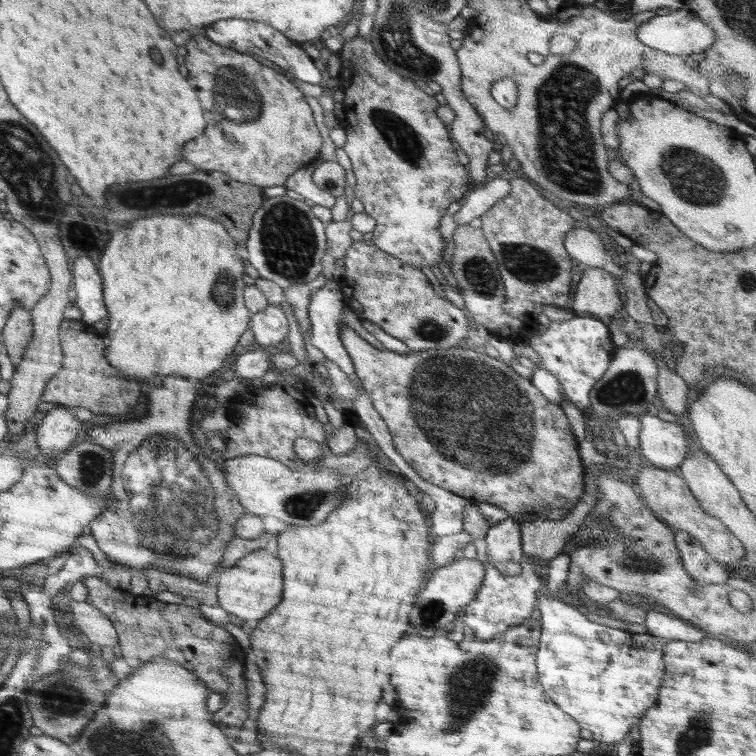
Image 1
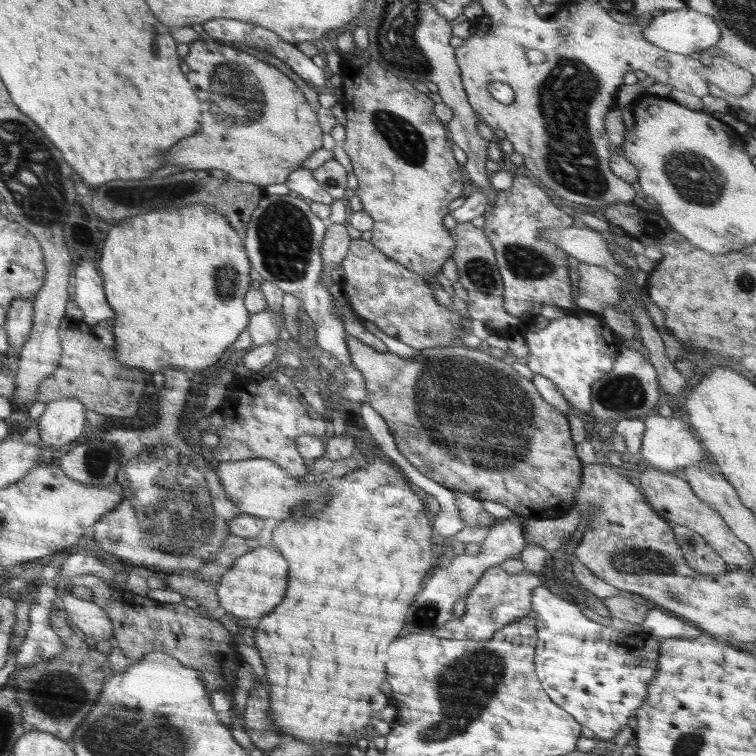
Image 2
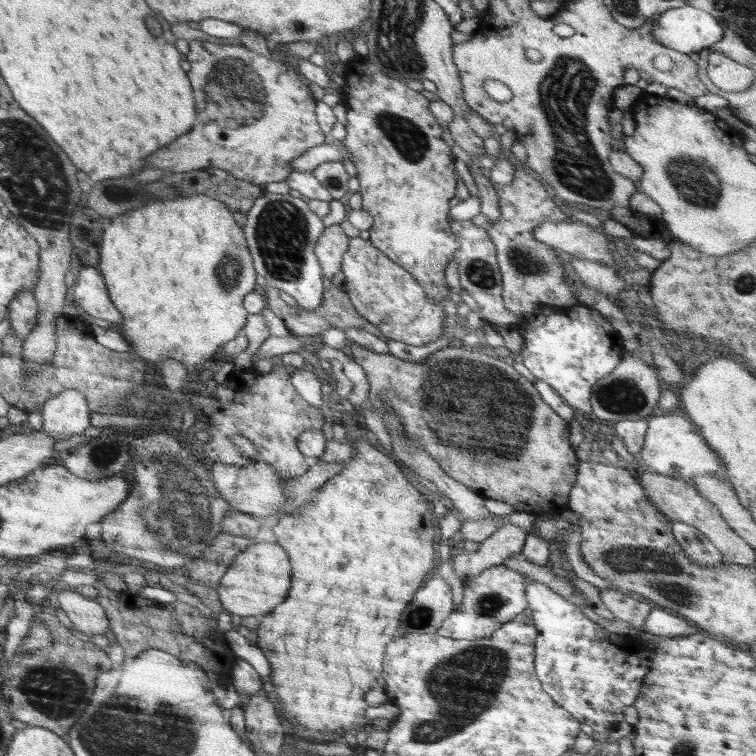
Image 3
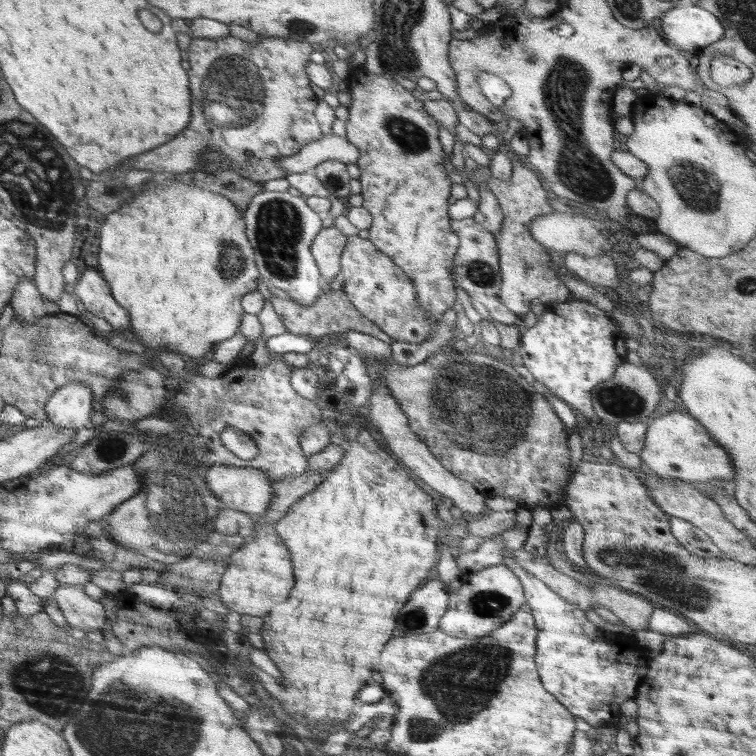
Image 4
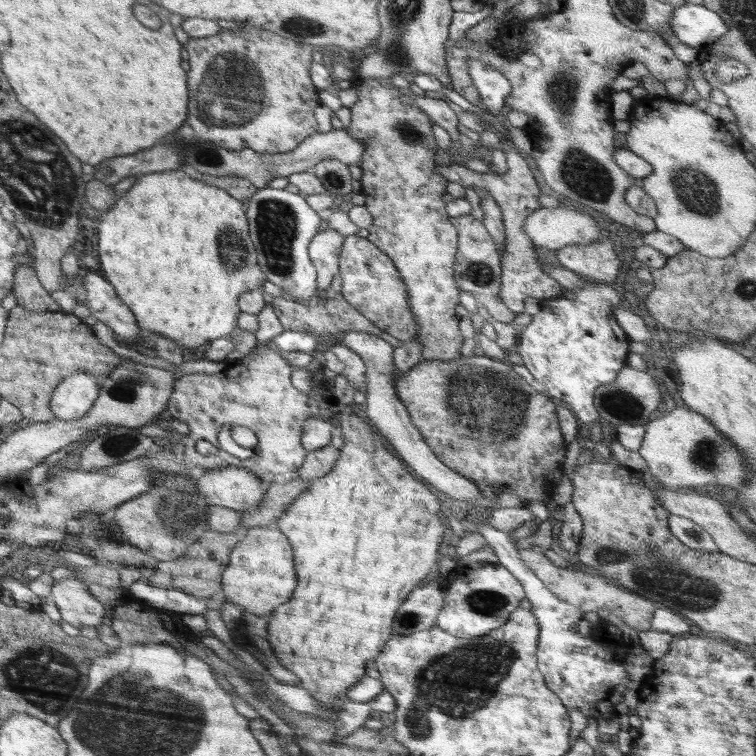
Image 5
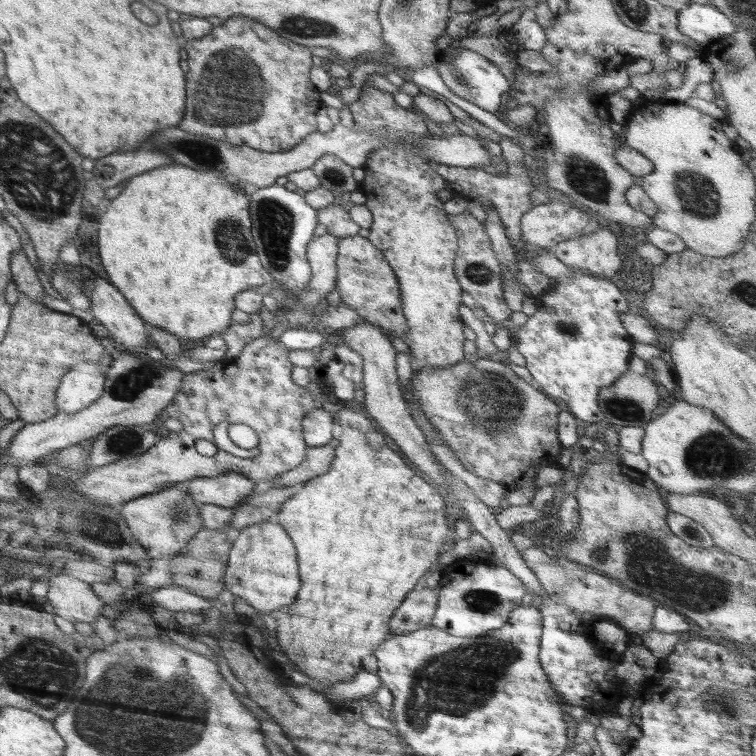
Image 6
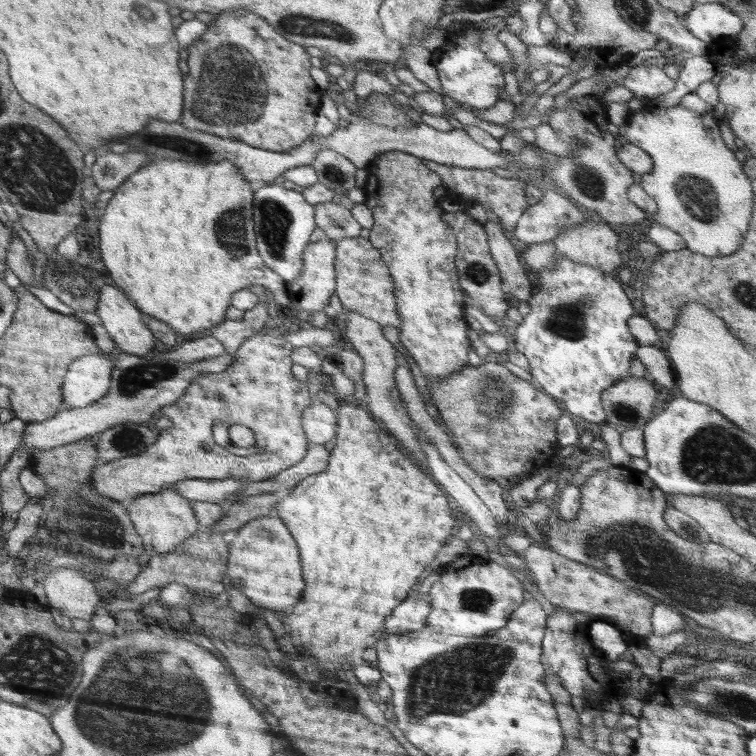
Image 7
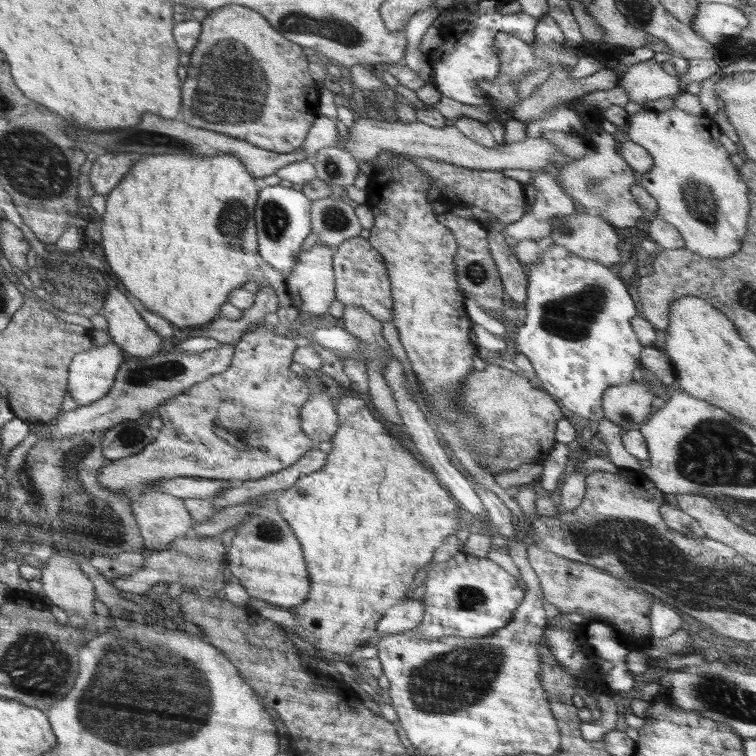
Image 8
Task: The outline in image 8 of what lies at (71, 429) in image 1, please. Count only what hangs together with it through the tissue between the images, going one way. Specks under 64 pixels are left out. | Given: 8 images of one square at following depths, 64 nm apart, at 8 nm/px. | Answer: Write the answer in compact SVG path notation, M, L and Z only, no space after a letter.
M112 339L103 346L92 346L88 351L74 355L67 372L67 389L75 402L79 406L86 406L106 396L110 388L112 388L120 364L124 362L127 355L122 347L114 343Z

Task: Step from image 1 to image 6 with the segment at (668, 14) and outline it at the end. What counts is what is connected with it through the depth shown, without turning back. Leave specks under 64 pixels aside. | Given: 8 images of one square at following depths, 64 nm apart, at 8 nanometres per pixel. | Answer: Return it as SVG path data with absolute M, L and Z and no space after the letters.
M691 2L688 8L678 11L677 19L680 33L704 45L736 32L734 21L712 3Z

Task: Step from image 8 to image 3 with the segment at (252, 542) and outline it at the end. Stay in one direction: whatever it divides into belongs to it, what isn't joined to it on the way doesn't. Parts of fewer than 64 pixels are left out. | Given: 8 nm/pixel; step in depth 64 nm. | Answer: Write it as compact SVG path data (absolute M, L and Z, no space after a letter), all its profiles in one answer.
M250 543L243 553L236 555L232 565L226 569L217 594L221 606L228 612L241 617L268 614L276 604L284 602L292 582L288 553L280 544Z

